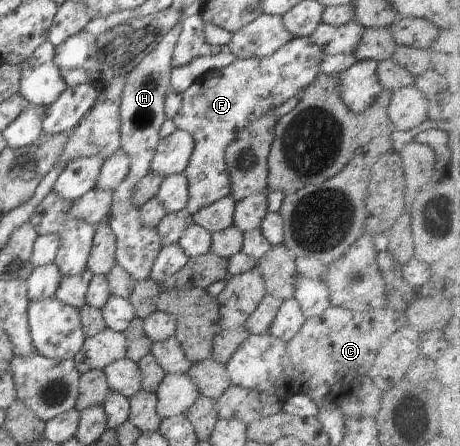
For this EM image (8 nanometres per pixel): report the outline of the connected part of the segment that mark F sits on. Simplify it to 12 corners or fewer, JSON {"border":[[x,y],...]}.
{"border":[[310,37],[236,59],[182,92],[195,142],[191,215],[231,194],[225,150],[302,96],[325,58]]}

